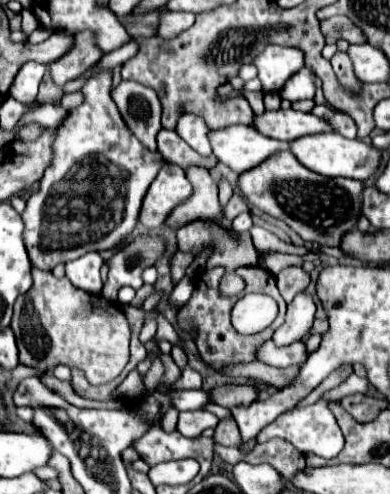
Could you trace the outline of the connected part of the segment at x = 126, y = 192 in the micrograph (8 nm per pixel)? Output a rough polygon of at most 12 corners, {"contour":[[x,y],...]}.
{"contour":[[85,83],[21,215],[37,269],[109,249],[165,163]]}

